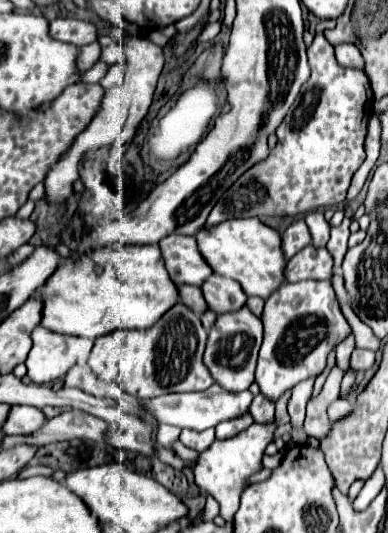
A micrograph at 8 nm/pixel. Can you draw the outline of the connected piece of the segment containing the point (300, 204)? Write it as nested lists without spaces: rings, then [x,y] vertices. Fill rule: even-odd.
[[[316,34],[312,46],[308,48],[308,62],[312,76],[302,86],[300,96],[292,104],[288,116],[278,126],[276,136],[278,144],[270,152],[270,156],[252,166],[246,174],[242,174],[218,200],[218,204],[212,208],[206,226],[214,226],[218,222],[230,220],[230,218],[252,218],[252,216],[296,216],[306,214],[310,210],[322,208],[322,206],[336,206],[346,200],[346,192],[352,180],[352,174],[360,168],[360,164],[366,158],[364,152],[364,138],[366,138],[366,124],[372,116],[372,88],[368,82],[368,76],[364,70],[354,68],[342,68],[334,58],[334,48],[330,42]]]

